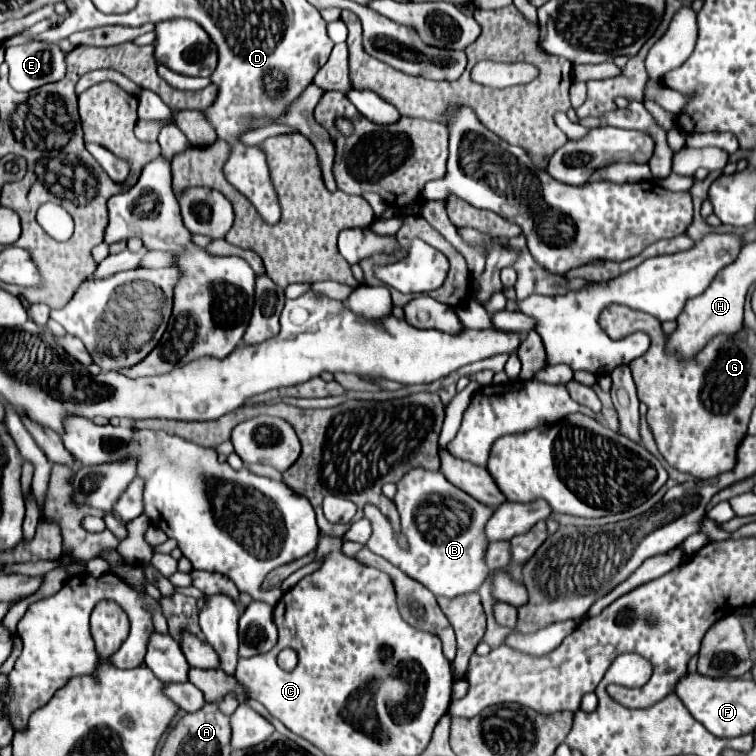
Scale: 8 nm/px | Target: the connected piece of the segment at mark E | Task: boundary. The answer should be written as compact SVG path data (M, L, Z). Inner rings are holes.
M28 43L6 49L10 85L16 91L32 91L46 83L64 79L66 63L58 45Z

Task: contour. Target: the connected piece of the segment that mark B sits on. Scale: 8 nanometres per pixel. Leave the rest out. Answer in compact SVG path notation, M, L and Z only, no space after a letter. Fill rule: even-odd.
M412 469L398 483L398 493L394 503L400 513L400 529L408 541L408 547L398 545L396 529L380 515L380 511L372 505L366 505L364 515L372 521L374 533L366 547L376 555L388 559L406 575L422 583L436 597L460 597L468 593L476 593L486 577L490 575L484 565L484 551L488 547L484 537L484 525L492 517L492 507L484 507L468 493L460 491L438 471ZM460 505L468 513L468 517L460 517Z

